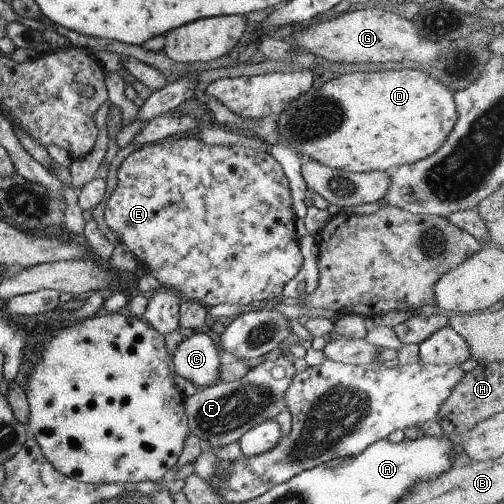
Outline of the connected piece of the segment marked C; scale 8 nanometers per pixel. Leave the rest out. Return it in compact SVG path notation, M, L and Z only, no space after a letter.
M196 333L184 337L170 359L174 374L189 380L197 389L217 383L220 354L209 336Z

